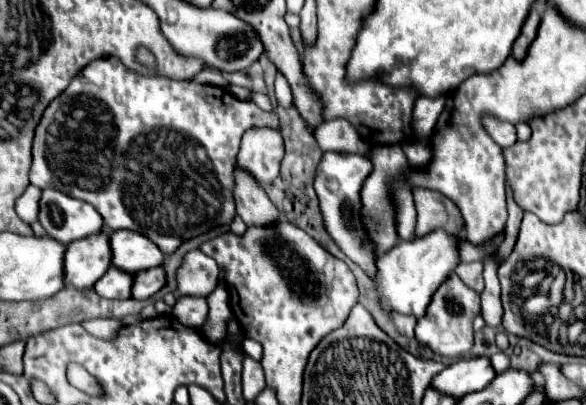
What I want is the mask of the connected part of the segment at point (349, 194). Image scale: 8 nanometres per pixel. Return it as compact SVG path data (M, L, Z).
M324 153L322 161L318 165L318 171L316 171L314 189L320 199L320 209L324 215L326 231L332 235L332 239L338 243L338 247L366 271L368 277L374 277L374 273L376 273L374 245L368 241L368 237L362 229L362 223L360 223L360 187L370 171L372 171L372 163L364 155Z

